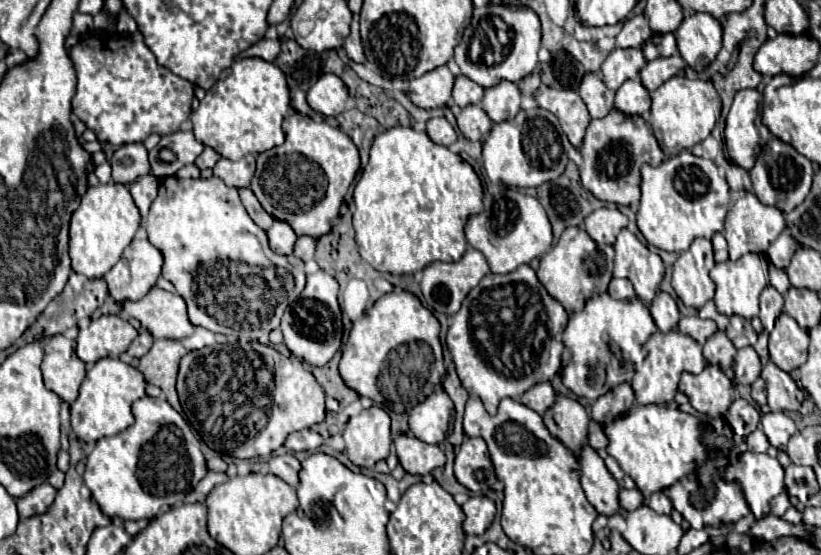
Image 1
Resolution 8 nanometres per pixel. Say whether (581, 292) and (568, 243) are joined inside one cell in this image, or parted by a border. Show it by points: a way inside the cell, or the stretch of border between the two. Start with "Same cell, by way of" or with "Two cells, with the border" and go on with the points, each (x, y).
Same cell, by way of (575, 269)

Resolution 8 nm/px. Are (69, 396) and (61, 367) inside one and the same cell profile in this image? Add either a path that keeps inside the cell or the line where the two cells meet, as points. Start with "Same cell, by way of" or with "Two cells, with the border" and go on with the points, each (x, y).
Same cell, by way of (69, 381)

